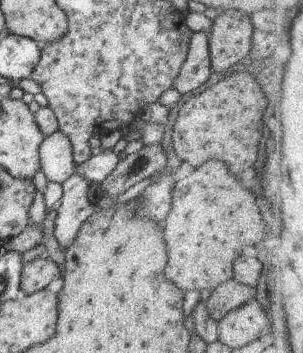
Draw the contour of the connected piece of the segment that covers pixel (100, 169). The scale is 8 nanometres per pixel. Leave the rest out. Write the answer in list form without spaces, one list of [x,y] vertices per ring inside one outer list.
[[[108,130],[102,135],[104,142],[102,150],[96,155],[90,155],[84,162],[75,165],[74,174],[81,176],[88,184],[100,184],[119,161],[112,151],[113,140],[118,138],[118,130]]]

